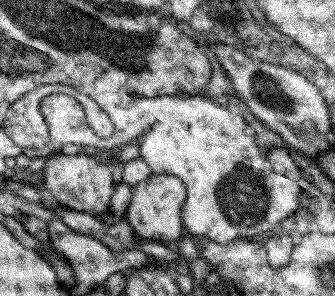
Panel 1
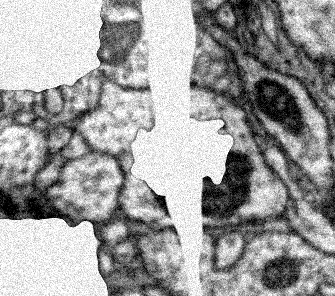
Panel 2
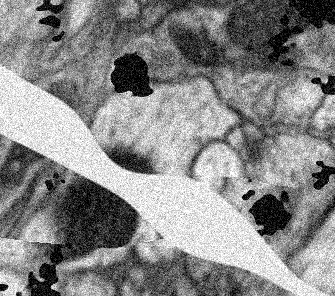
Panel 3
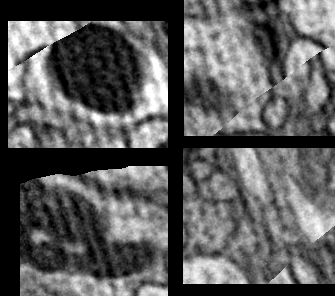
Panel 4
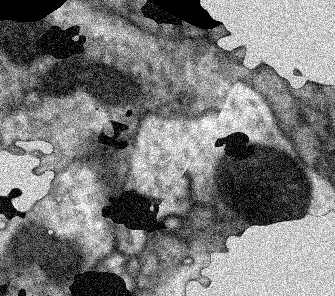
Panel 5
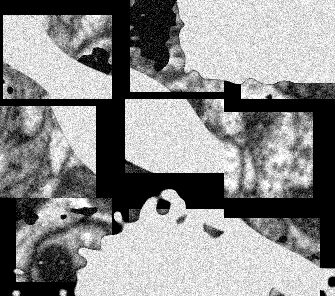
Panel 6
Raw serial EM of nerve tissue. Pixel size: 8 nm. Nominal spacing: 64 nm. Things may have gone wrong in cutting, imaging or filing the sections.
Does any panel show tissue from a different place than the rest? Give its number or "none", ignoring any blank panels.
none

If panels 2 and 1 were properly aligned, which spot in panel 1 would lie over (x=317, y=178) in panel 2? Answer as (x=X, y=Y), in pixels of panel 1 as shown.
(x=322, y=166)

